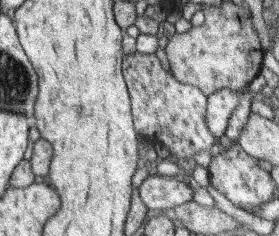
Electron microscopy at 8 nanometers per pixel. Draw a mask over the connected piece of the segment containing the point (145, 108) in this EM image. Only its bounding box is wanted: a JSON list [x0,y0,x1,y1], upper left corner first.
[122,53,218,164]

